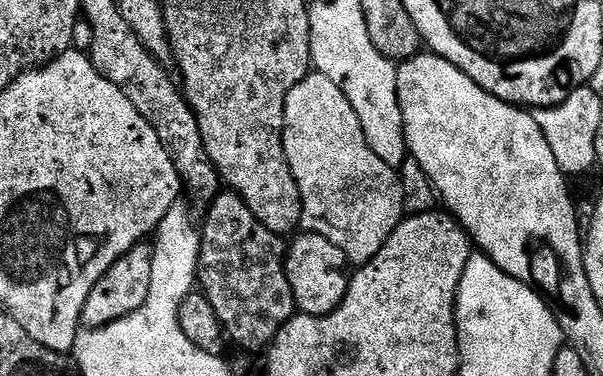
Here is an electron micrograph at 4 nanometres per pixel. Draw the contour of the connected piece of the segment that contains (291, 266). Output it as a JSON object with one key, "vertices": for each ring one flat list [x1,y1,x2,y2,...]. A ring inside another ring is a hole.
{"vertices":[[315,231,301,234,295,234,284,251,286,276,288,285,292,285,294,306,304,315,330,315,342,304,350,288,351,272,346,271,348,260,340,248,328,241,328,237,320,237]]}

